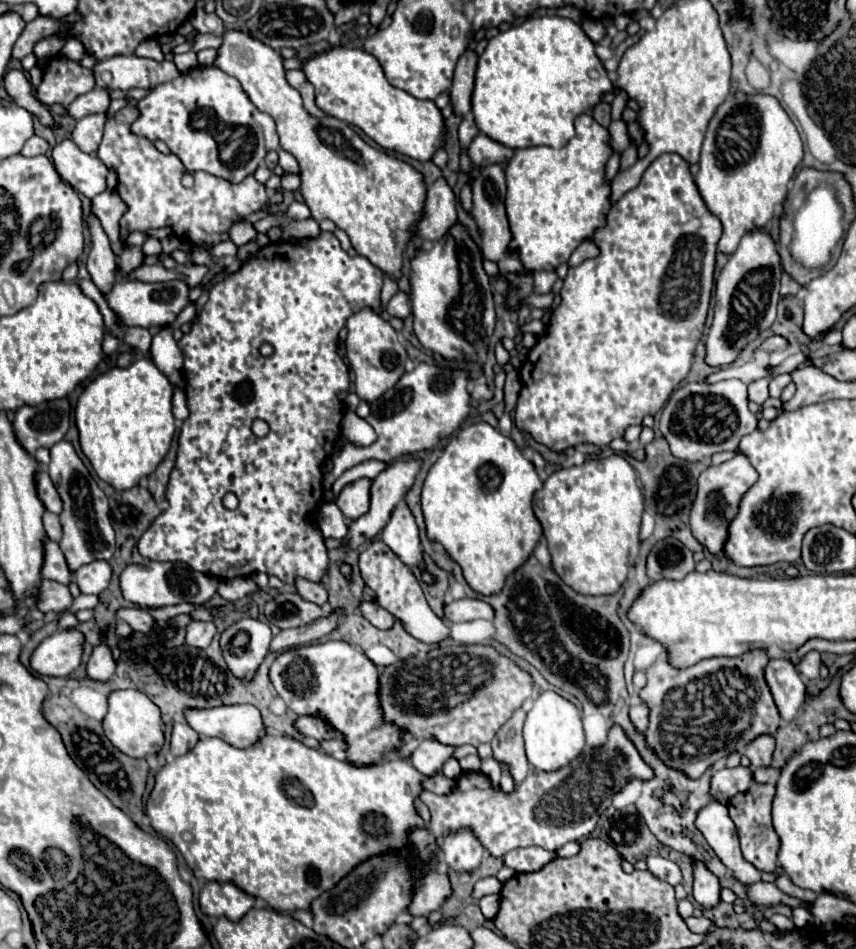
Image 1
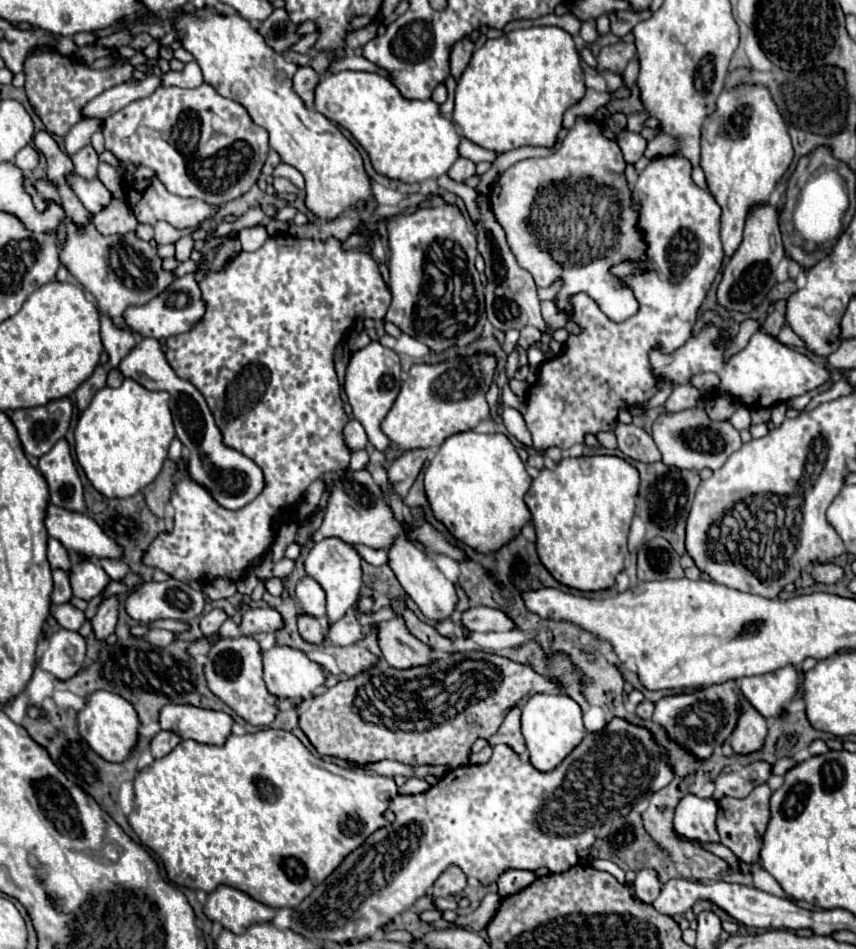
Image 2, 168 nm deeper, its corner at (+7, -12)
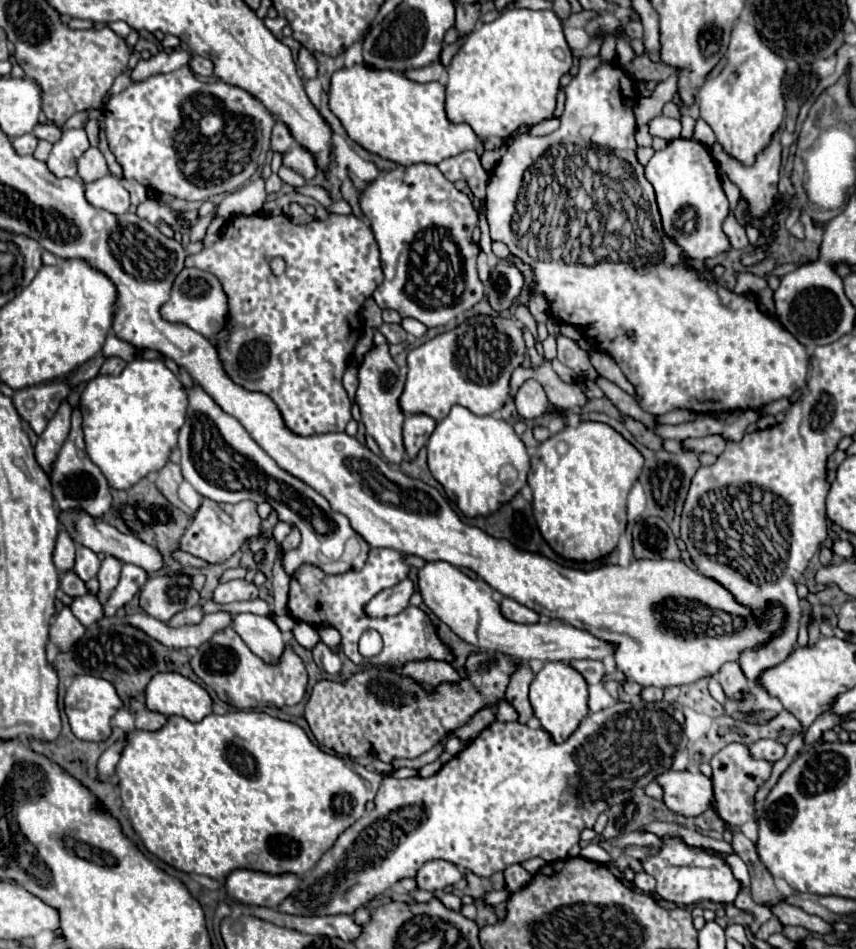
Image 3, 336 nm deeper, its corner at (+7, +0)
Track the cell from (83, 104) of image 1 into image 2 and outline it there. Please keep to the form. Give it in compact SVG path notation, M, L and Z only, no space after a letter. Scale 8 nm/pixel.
M148 76L146 80L140 80L140 82L124 82L124 84L118 84L114 88L108 88L100 96L96 96L94 100L90 100L82 108L82 116L84 118L106 120L106 116L112 116L114 112L122 110L132 100L150 96L158 86L160 86L160 78L158 76Z

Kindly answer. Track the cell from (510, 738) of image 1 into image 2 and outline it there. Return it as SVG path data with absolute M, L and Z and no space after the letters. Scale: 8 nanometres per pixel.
M512 708L508 712L508 716L502 722L500 730L488 742L490 742L490 746L494 746L494 744L510 744L510 748L514 748L514 752L518 752L518 756L526 756L524 738L520 734L520 708Z

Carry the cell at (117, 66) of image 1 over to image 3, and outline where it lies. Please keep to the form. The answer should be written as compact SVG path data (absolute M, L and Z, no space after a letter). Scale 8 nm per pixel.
M192 56L190 68L192 68L198 76L202 76L202 78L210 78L210 76L214 74L214 64L212 64L208 58L204 58L204 56Z

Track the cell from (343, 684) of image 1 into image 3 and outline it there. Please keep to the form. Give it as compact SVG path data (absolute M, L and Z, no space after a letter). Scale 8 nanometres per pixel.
M234 614L232 628L242 636L244 644L268 664L278 662L280 654L284 652L284 640L278 626L272 618L258 616L258 614Z

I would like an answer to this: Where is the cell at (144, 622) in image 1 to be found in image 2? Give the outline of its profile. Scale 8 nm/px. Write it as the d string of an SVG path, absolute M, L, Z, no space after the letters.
M150 628L150 630L144 634L144 638L150 640L150 644L154 644L154 646L168 646L168 644L174 640L174 634L168 632L168 630Z

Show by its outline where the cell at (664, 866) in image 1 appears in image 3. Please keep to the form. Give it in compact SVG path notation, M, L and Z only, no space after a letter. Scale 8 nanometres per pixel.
M638 872L638 874L634 876L634 884L636 884L644 894L650 894L650 892L654 892L656 880L654 880L652 876L648 876L646 872Z

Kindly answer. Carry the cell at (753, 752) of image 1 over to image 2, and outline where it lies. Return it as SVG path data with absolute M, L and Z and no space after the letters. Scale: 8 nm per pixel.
M742 700L740 706L742 706L742 714L740 714L740 722L738 722L734 734L730 736L730 746L732 746L734 754L746 756L764 746L766 720L746 700Z

